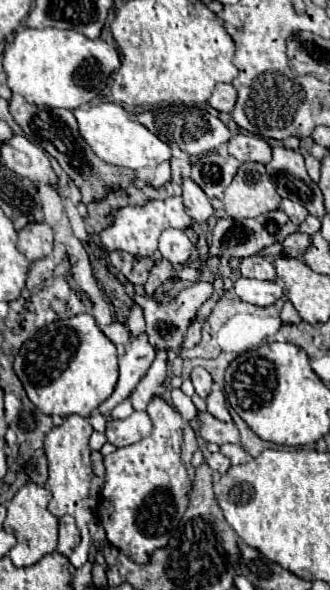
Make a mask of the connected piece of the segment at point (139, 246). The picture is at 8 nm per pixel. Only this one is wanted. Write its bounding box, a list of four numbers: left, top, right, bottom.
[100,196,194,256]

